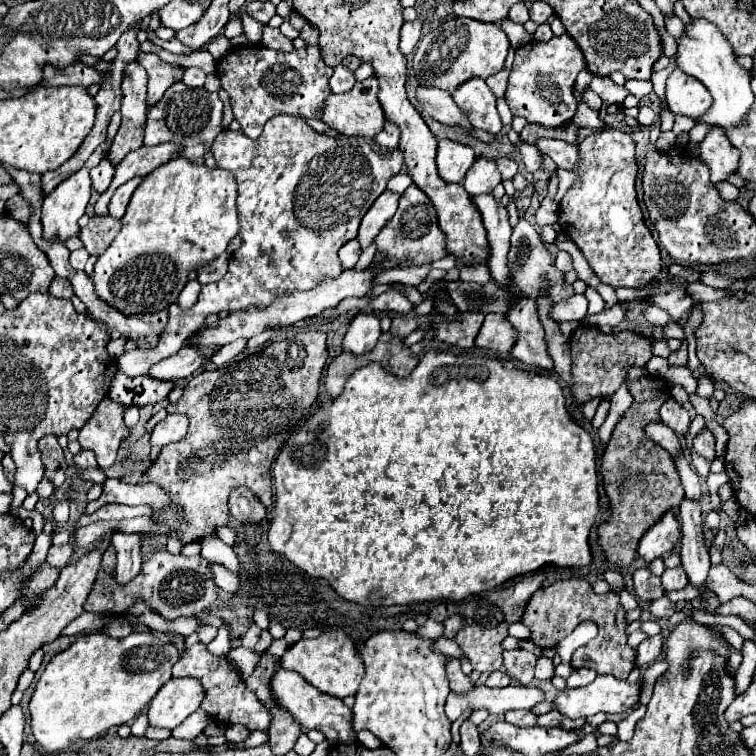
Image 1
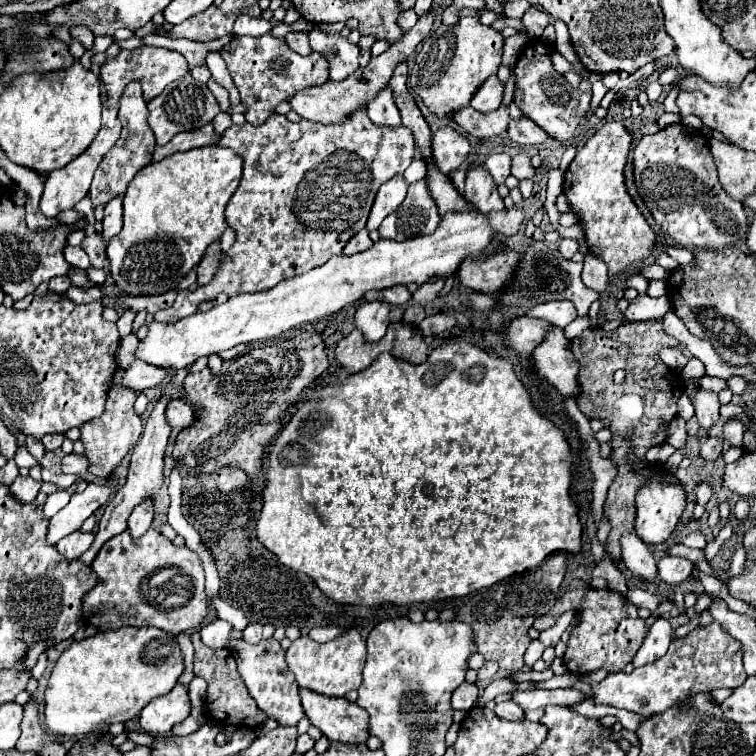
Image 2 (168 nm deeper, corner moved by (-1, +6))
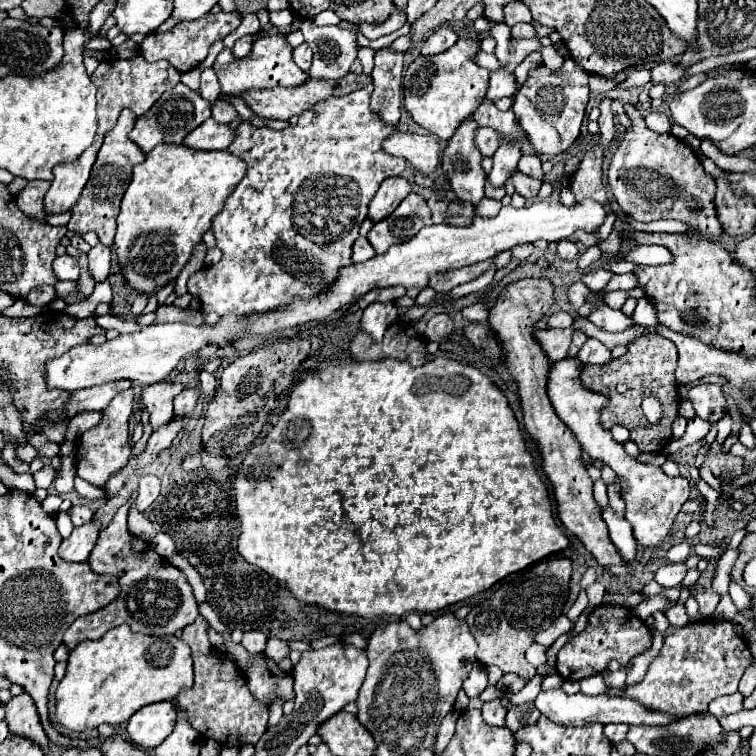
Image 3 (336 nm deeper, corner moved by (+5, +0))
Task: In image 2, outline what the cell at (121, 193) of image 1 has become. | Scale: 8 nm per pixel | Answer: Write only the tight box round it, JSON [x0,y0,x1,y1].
[103,197,123,241]

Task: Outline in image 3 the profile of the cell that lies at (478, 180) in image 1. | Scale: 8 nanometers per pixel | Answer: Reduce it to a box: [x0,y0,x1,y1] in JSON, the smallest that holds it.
[489,139,523,187]

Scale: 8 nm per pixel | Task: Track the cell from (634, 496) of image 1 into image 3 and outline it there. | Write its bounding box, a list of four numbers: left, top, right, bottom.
[581,333,681,453]

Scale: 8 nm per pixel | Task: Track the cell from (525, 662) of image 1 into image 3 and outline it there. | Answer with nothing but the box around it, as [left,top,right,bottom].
[525,643,547,667]

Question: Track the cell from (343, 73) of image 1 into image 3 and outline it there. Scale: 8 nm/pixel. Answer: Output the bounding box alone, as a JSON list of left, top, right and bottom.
[301,19,359,79]

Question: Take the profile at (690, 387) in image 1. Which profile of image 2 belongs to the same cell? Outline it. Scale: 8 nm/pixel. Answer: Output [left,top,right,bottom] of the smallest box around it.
[721,403,743,421]

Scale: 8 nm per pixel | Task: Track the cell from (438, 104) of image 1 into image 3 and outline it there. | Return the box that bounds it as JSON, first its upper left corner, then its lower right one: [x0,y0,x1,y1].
[475,127,501,157]

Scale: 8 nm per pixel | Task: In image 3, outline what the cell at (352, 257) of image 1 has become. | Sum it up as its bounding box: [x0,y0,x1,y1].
[353,237,375,263]

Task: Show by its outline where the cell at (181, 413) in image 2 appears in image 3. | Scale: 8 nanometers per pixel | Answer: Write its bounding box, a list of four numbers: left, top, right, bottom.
[175,387,199,415]

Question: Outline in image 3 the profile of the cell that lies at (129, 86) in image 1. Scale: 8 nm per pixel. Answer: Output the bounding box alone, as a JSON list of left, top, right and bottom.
[67,111,145,247]

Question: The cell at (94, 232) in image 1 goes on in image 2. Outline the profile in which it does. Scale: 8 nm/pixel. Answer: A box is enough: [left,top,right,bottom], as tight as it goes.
[83,233,107,267]

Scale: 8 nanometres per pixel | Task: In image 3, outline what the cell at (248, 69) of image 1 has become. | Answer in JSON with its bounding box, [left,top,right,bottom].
[215,35,309,95]

